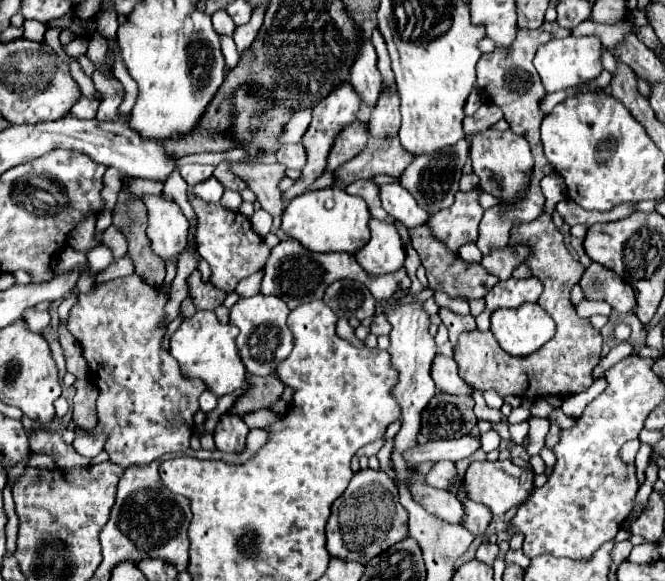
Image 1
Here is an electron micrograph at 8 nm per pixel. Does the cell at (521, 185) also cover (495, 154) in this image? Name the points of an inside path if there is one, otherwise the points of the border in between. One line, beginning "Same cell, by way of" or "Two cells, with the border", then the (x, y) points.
Same cell, by way of (505, 172)

